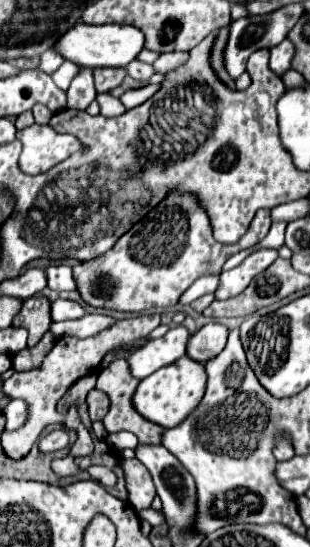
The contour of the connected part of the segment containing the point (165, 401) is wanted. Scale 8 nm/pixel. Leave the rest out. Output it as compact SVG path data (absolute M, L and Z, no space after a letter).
M182 357L172 365L166 365L164 369L158 369L150 377L142 379L136 395L134 395L134 407L144 415L148 421L154 421L162 427L176 427L180 425L202 401L206 389L206 369L202 363Z

